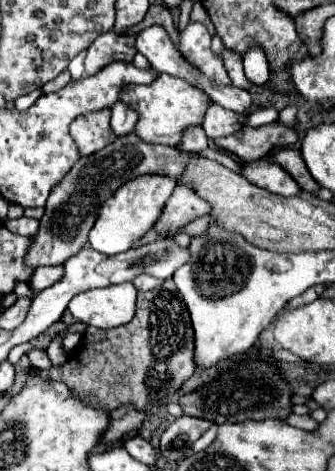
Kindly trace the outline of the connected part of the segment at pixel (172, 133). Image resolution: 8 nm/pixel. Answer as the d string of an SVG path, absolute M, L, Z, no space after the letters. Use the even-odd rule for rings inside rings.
M159 75L151 85L129 85L121 91L121 99L139 113L135 133L147 143L161 143L161 145L179 145L183 131L187 127L203 123L209 105L209 97L203 91L171 75Z

